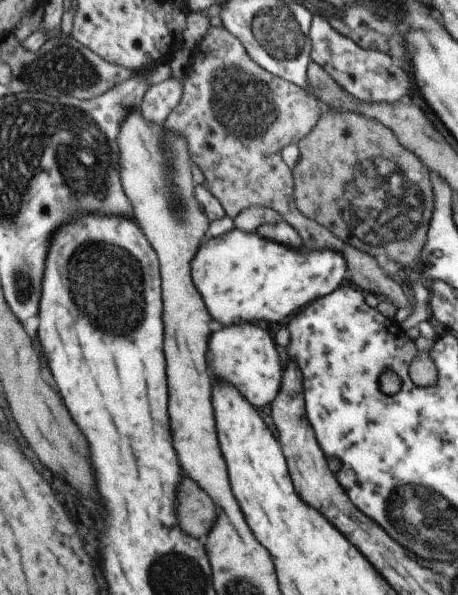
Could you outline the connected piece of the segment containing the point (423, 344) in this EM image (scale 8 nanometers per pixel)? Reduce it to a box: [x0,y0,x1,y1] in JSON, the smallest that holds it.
[408,333,440,387]

